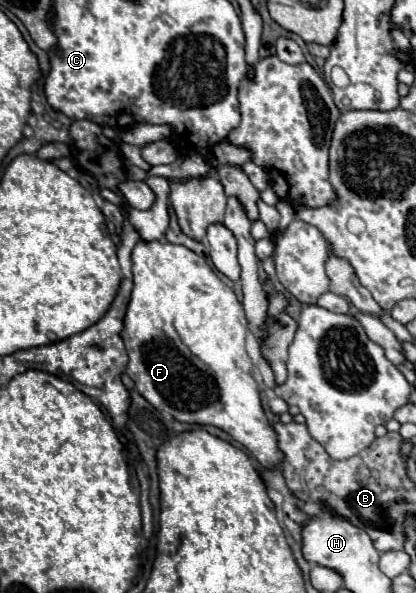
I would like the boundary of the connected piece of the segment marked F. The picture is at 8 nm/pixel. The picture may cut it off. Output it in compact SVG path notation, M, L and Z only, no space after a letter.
M140 240L132 250L132 274L134 288L126 308L122 340L130 358L126 374L134 380L136 390L156 410L168 412L180 422L222 428L236 442L246 446L264 468L276 468L282 460L282 452L276 446L276 432L268 424L260 404L258 384L252 376L252 362L244 348L248 320L232 288L212 272L204 258L186 246L176 246L166 240Z

